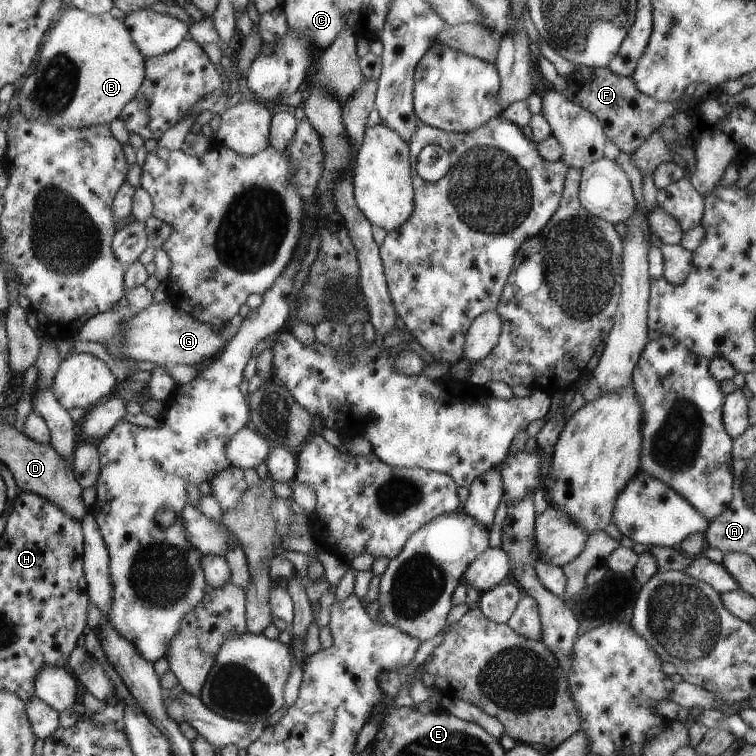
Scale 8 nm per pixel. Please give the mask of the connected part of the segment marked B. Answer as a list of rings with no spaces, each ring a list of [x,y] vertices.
[[[75,7],[69,8],[69,10],[62,13],[59,18],[59,22],[53,25],[53,28],[49,29],[49,34],[46,36],[45,42],[41,43],[40,54],[37,57],[37,64],[34,71],[29,73],[29,76],[25,77],[17,84],[15,90],[13,104],[17,104],[20,113],[28,119],[35,119],[42,123],[49,123],[58,127],[73,127],[73,128],[87,128],[93,125],[104,125],[111,123],[113,119],[116,119],[124,106],[136,95],[136,92],[140,88],[140,84],[144,80],[144,57],[140,53],[136,44],[133,42],[132,35],[128,31],[128,27],[123,21],[115,19],[109,11],[102,12],[98,15],[90,15],[83,12],[81,9]]]

